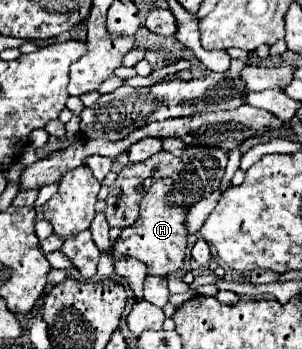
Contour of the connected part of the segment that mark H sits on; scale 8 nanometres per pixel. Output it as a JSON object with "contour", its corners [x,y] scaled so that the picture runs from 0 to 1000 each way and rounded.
{"contour":[[[520,513],[500,542],[467,570],[467,616],[447,633],[440,650],[421,650],[401,662],[394,685],[374,696],[374,731],[387,736],[447,736],[474,748],[493,765],[493,788],[553,794],[560,782],[579,782],[606,759],[613,713],[619,713],[619,650],[613,622],[626,599],[613,587],[560,587],[560,553],[573,547],[573,519],[560,513]]]}

